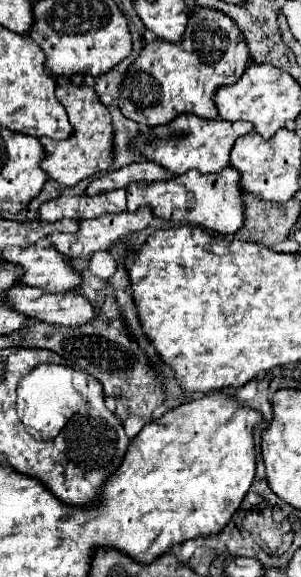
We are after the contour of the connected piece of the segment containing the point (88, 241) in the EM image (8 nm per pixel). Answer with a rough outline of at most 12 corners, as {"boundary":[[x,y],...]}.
{"boundary":[[152,209],[80,221],[76,233],[52,233],[70,259],[108,251],[124,235],[142,231]]}

